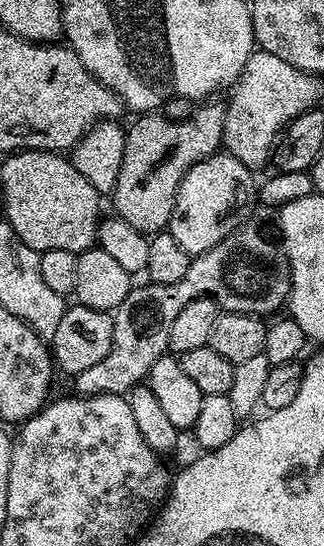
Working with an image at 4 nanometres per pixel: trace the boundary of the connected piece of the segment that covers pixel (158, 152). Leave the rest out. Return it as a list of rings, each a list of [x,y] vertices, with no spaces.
[[[205,102],[200,105],[201,108],[194,116],[189,116],[186,120],[168,120],[165,116],[157,116],[161,114],[141,114],[136,117],[137,121],[133,125],[128,125],[125,133],[125,145],[123,146],[123,166],[119,166],[119,182],[115,182],[115,190],[111,194],[111,200],[113,200],[112,211],[118,216],[122,216],[127,222],[131,222],[131,226],[135,226],[135,230],[146,234],[156,234],[162,230],[168,229],[169,219],[171,214],[175,210],[175,198],[177,197],[177,191],[179,190],[179,182],[183,182],[183,178],[187,174],[187,170],[191,170],[191,166],[195,166],[203,158],[214,155],[222,147],[225,139],[225,114],[227,111],[226,105],[221,104],[209,104],[213,102]]]

